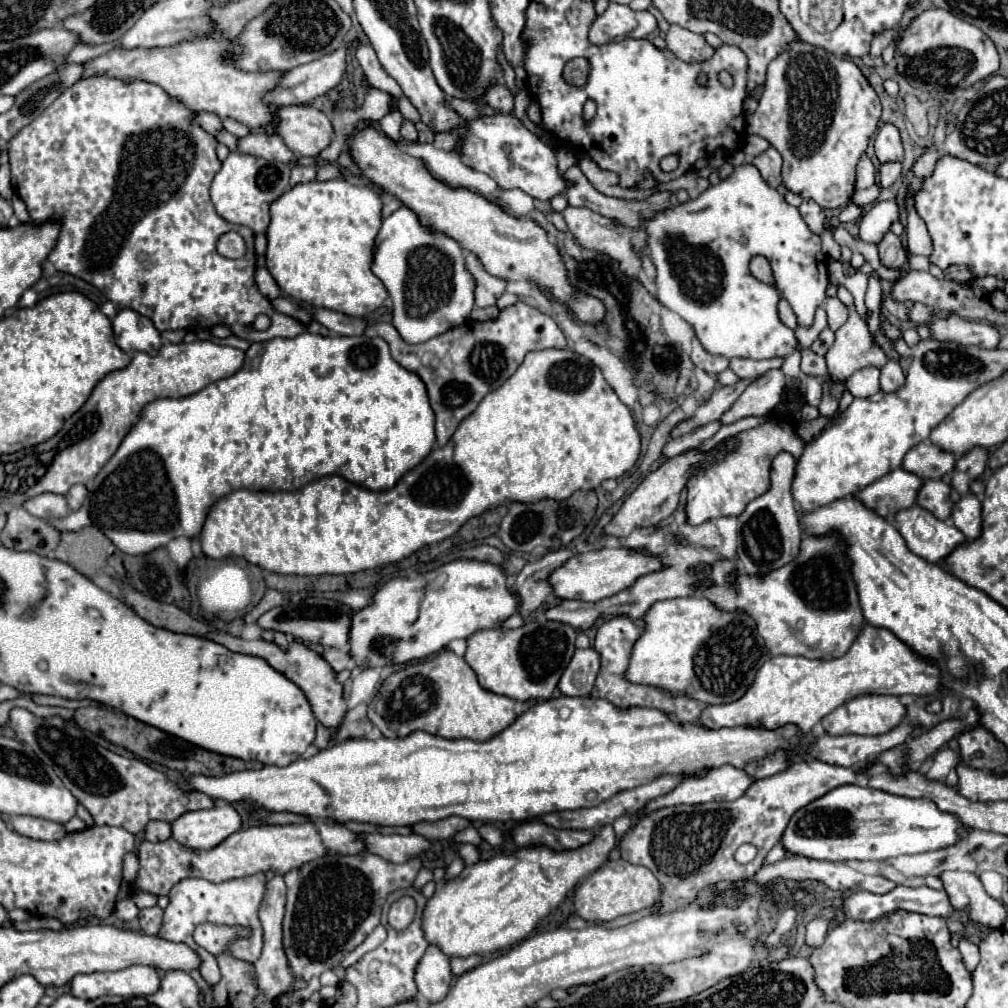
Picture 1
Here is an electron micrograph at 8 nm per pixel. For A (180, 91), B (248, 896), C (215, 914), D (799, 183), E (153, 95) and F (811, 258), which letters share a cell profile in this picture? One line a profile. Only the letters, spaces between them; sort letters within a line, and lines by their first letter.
A
B C
D
E
F

